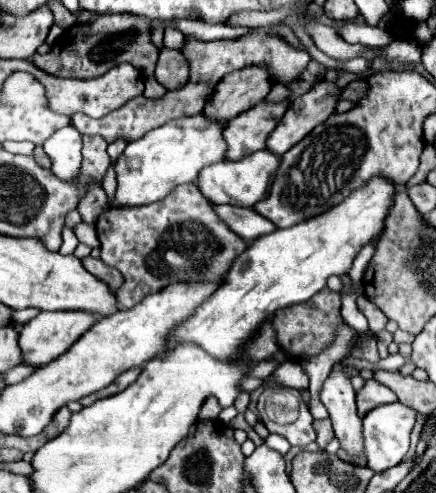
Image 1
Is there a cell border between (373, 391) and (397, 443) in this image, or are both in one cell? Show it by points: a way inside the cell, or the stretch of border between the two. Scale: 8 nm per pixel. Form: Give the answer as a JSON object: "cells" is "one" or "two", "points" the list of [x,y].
{"cells":"two","points":[[362,417],[364,417],[368,412],[371,412],[374,408],[383,406],[387,403],[394,403],[398,401]]}

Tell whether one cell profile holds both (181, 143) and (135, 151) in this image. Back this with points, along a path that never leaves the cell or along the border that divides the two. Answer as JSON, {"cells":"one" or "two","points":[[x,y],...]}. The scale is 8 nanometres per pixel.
{"cells":"one","points":[[154,150]]}

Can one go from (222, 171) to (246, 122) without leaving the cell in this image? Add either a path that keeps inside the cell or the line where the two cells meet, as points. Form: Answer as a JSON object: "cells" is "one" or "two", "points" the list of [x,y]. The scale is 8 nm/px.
{"cells":"two","points":[[225,159],[233,161],[241,160],[244,159],[246,156],[251,156],[252,154],[259,152],[260,150],[266,149]]}

